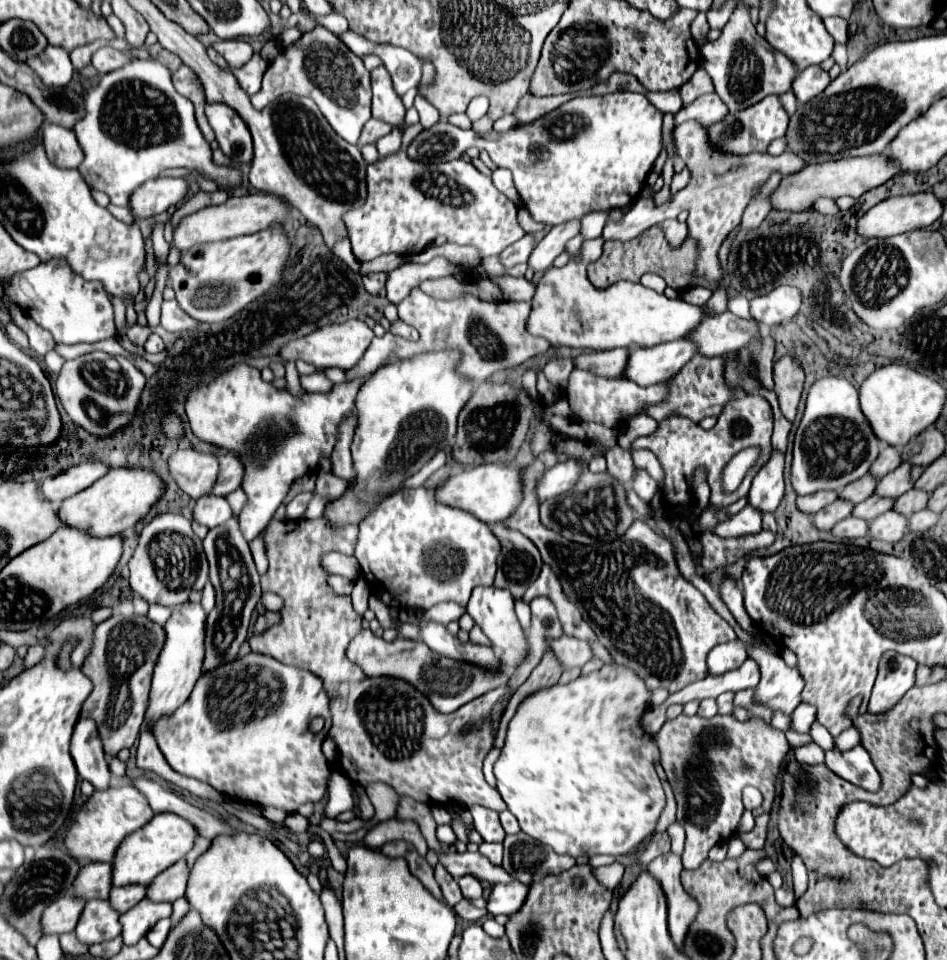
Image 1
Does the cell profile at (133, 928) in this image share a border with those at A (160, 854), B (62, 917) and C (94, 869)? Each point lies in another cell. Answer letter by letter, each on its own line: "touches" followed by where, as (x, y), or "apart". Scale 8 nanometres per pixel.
A: apart
B: apart
C: apart

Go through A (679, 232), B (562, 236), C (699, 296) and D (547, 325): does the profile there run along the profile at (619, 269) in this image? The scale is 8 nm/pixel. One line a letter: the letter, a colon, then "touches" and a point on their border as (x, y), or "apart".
A: touches (669, 241)
B: apart
C: touches (692, 286)
D: touches (612, 283)

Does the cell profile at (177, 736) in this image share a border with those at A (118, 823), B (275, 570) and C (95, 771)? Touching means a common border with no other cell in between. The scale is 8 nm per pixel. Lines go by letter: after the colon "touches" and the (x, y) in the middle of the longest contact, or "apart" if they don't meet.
A: apart
B: touches (306, 670)
C: apart

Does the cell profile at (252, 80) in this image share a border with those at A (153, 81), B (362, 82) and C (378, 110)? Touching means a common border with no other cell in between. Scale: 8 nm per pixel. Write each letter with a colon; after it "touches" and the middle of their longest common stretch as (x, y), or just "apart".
A: apart
B: touches (262, 79)
C: apart

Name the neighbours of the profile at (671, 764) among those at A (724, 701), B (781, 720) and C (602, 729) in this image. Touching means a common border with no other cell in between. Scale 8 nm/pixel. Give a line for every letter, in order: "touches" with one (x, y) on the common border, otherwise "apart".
A: touches (724, 714)
B: touches (777, 728)
C: touches (656, 746)

